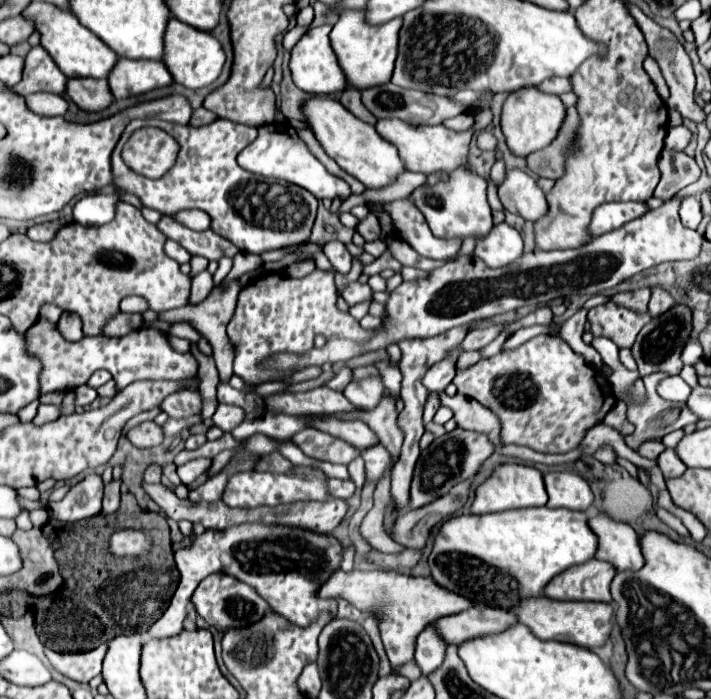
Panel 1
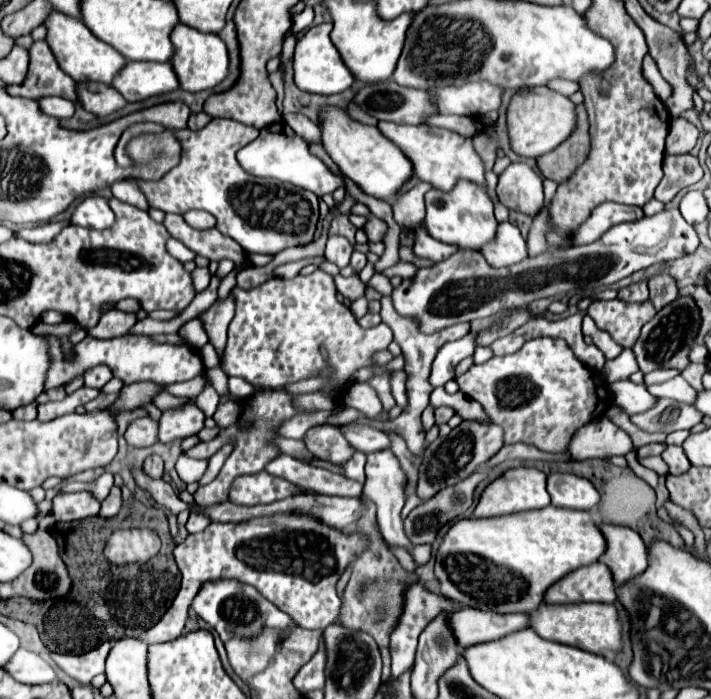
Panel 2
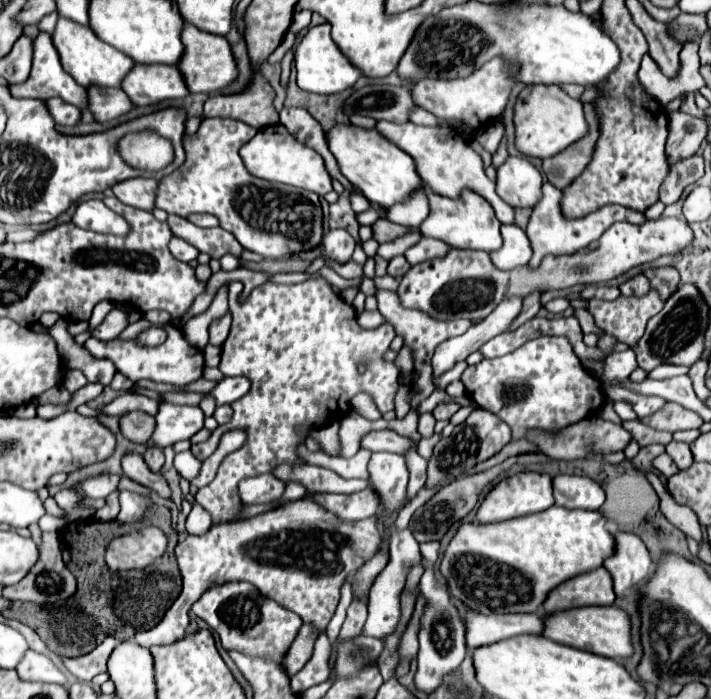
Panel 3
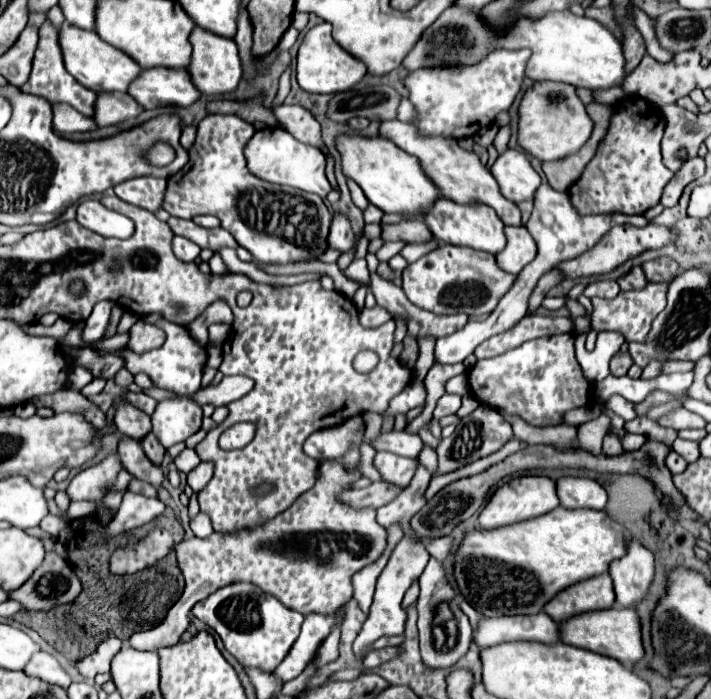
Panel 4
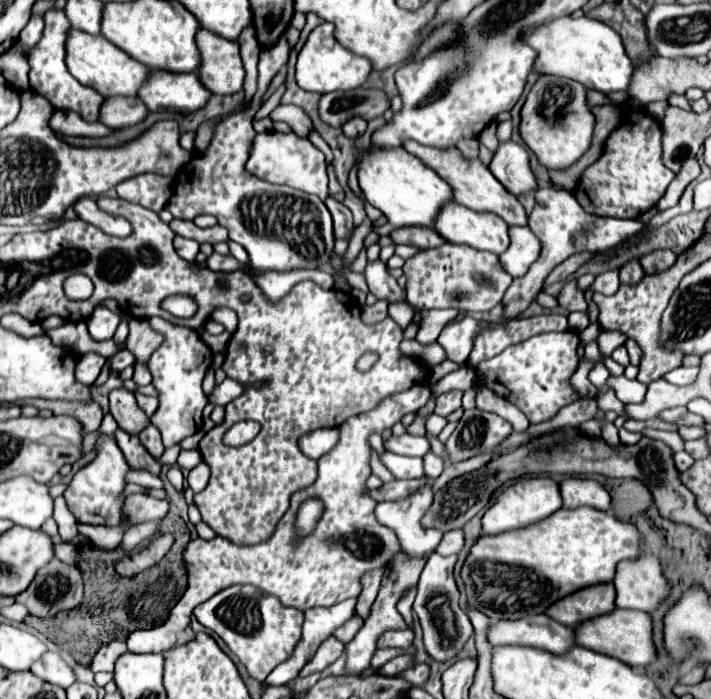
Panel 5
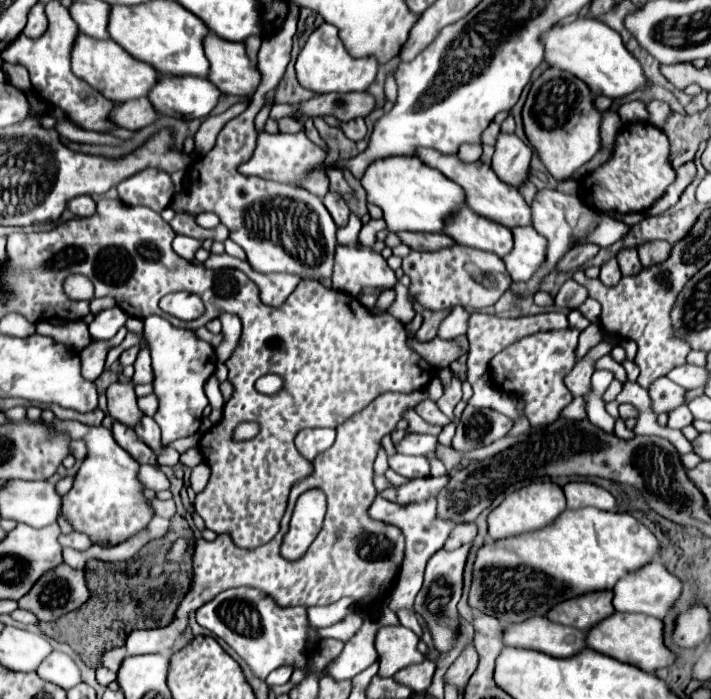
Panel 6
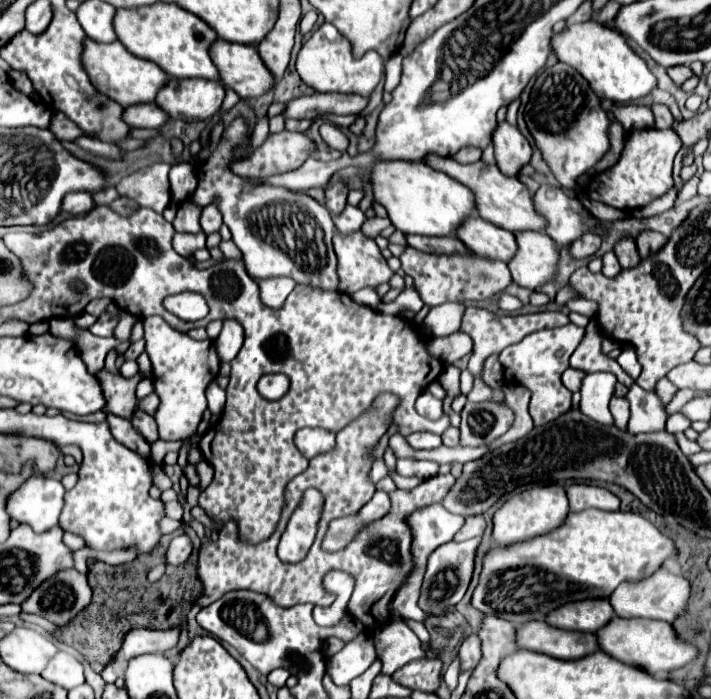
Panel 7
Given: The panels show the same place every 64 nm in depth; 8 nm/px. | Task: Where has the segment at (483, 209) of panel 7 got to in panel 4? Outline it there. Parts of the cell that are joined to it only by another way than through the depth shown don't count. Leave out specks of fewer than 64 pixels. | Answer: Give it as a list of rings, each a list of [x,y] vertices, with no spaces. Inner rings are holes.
[[[384,120],[380,126],[380,136],[390,138],[404,152],[416,156],[420,160],[424,172],[428,172],[436,180],[436,184],[440,184],[440,190],[444,192],[446,198],[450,198],[458,204],[486,204],[486,206],[494,208],[504,224],[508,224],[508,226],[522,224],[520,208],[512,200],[502,196],[494,176],[482,166],[480,158],[474,152],[462,150],[456,140],[420,140],[420,136],[416,136],[416,132],[412,132],[412,128],[408,128],[408,124],[400,122],[400,120]]]

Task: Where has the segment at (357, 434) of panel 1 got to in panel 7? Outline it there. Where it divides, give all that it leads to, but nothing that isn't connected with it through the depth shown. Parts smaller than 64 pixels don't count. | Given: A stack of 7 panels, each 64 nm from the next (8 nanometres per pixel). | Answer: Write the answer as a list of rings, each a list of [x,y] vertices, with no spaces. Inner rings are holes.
[[[414,432],[414,434],[410,434],[406,440],[408,440],[408,444],[410,444],[412,448],[416,448],[416,450],[420,450],[420,448],[430,450],[430,448],[438,448],[438,446],[442,444],[440,436],[438,436],[438,434],[432,434],[432,432]]]

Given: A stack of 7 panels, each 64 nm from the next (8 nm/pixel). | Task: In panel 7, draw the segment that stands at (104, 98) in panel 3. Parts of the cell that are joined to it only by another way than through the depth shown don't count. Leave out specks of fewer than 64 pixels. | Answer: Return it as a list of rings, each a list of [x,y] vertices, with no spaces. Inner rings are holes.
[[[154,102],[150,104],[134,104],[124,112],[124,120],[132,124],[132,128],[160,128],[170,122],[170,116]]]

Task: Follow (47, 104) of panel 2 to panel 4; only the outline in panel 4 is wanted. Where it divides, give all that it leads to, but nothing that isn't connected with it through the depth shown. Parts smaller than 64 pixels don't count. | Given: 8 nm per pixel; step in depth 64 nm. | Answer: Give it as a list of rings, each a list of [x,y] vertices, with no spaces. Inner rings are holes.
[[[54,104],[53,128],[62,134],[72,134],[72,132],[94,132],[98,130],[98,124],[94,124],[92,118],[82,116],[78,110],[74,110],[68,104]]]

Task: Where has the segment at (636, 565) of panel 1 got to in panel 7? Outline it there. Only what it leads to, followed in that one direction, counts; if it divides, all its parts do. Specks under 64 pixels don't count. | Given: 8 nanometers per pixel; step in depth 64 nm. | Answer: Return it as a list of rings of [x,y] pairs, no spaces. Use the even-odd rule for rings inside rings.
[[[660,568],[656,576],[642,580],[640,584],[620,584],[620,588],[616,588],[616,592],[610,596],[610,604],[620,618],[654,618],[672,624],[678,616],[686,612],[688,598],[690,598],[690,582]]]

